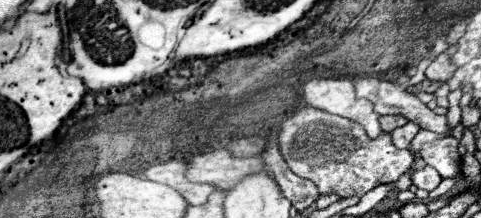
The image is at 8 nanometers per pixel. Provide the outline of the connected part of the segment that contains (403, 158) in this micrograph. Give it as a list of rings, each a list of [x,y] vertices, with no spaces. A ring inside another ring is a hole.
[[[310,106],[282,122],[278,140],[280,154],[296,176],[312,180],[320,194],[338,194],[340,198],[362,198],[378,184],[398,180],[414,164],[408,150],[394,148],[390,134],[382,132],[378,138],[368,138],[360,124]]]

